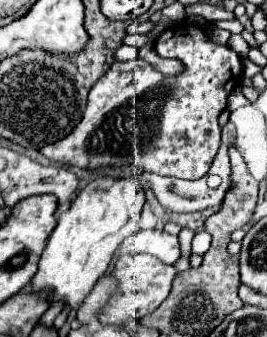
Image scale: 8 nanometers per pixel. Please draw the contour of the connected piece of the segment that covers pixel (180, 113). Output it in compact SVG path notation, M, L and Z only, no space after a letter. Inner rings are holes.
M177 23L173 27L167 27L157 37L155 51L163 57L177 55L185 63L185 71L177 77L165 77L139 57L129 63L127 61L113 63L111 69L91 87L89 103L77 129L73 129L65 139L53 145L45 145L41 153L49 161L83 167L83 169L89 169L89 167L95 169L105 165L111 165L111 167L135 165L137 169L147 173L169 175L179 179L203 177L211 167L211 161L217 153L219 139L221 139L221 127L217 123L217 117L227 107L229 93L241 83L242 60L231 47L209 41L205 31L199 25L191 25L191 23Z

